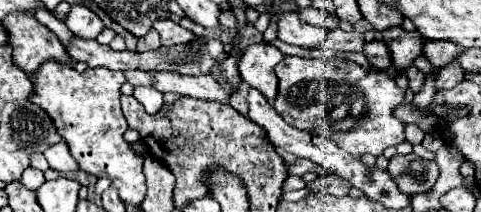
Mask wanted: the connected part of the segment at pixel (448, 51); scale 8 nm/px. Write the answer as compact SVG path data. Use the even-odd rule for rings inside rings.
M430 40L424 44L424 56L430 60L432 66L442 68L456 62L456 58L460 56L460 48L446 40Z

